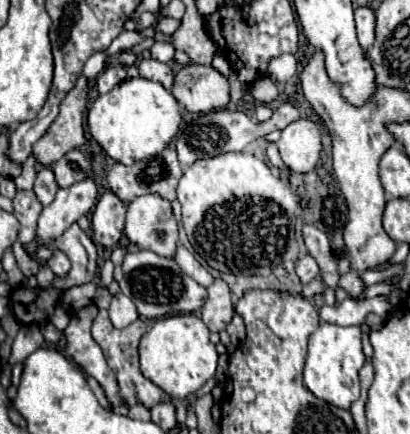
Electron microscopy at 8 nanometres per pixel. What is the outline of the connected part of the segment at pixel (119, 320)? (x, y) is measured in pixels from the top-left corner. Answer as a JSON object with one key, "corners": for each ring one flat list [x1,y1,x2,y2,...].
{"corners":[[118,293,112,297,112,303,108,307,108,313,110,313,110,321,114,327,122,329,122,327,128,327,130,323,134,323,140,315,138,315,138,309,136,305,132,303,130,297]]}

